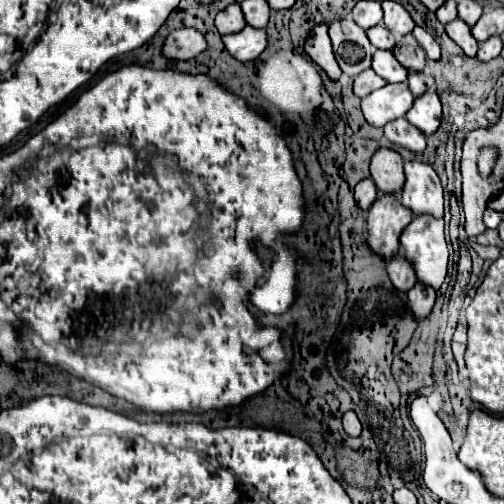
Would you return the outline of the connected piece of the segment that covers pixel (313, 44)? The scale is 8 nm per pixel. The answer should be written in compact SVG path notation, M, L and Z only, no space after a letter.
M317 25L309 33L309 37L305 41L305 51L307 51L309 59L313 63L317 63L331 81L341 79L341 67L335 61L333 49L331 49L331 39L327 35L327 25Z

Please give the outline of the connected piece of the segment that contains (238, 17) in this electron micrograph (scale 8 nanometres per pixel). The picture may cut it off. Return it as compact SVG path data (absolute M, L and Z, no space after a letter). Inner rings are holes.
M235 3L235 5L229 5L227 9L223 9L223 11L217 13L215 25L217 25L217 31L221 35L227 35L227 33L241 31L247 23L245 23L245 15L243 15L241 7Z

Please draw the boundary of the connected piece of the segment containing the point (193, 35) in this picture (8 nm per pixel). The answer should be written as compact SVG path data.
M185 27L179 31L173 31L163 47L163 53L169 59L193 59L197 53L201 53L207 47L205 35L199 29Z

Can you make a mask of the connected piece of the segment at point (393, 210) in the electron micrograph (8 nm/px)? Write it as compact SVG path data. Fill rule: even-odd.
M379 191L377 201L369 209L367 245L373 253L389 261L399 253L399 237L411 223L413 215L401 205L399 195L385 195Z

